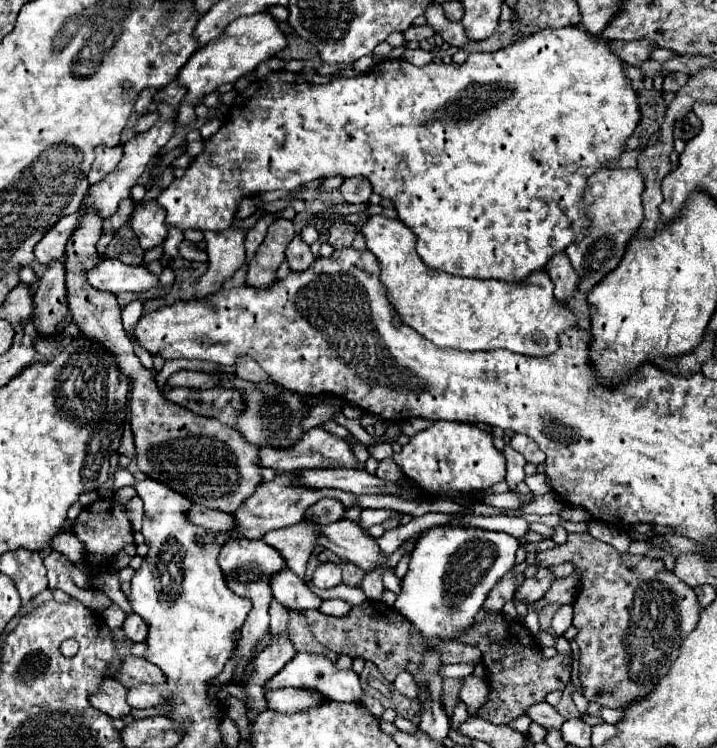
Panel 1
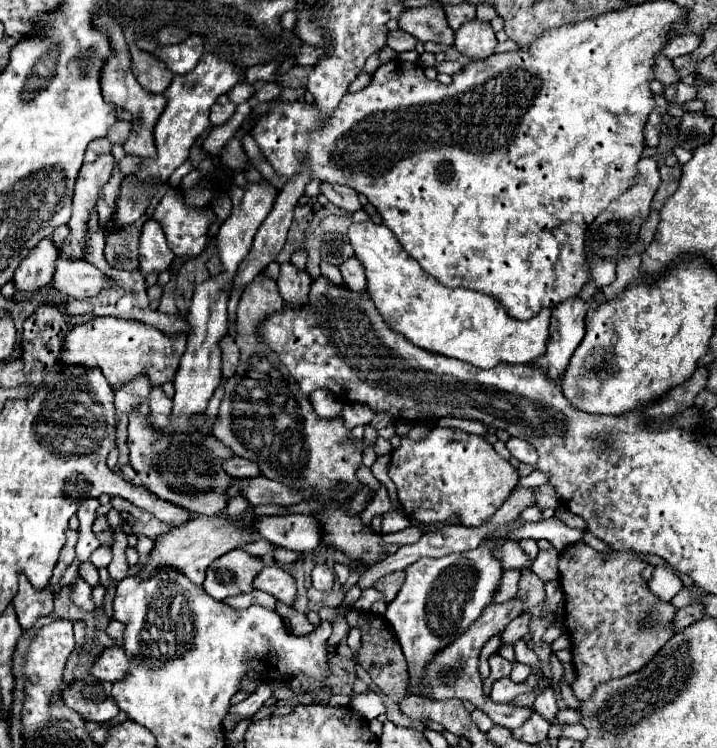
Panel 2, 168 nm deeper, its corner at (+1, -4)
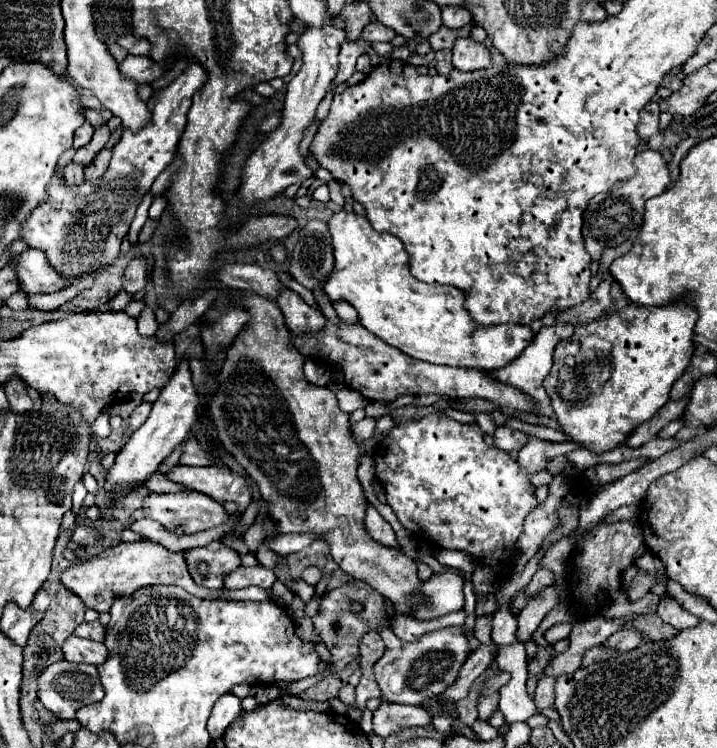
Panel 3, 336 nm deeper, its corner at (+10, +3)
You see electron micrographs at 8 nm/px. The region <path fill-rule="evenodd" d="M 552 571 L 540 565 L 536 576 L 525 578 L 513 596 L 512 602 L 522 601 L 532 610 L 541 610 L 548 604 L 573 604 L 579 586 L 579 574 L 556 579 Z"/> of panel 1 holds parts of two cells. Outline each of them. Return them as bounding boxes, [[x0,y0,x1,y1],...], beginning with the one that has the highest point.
[[512,565,556,604],[529,572,579,610]]

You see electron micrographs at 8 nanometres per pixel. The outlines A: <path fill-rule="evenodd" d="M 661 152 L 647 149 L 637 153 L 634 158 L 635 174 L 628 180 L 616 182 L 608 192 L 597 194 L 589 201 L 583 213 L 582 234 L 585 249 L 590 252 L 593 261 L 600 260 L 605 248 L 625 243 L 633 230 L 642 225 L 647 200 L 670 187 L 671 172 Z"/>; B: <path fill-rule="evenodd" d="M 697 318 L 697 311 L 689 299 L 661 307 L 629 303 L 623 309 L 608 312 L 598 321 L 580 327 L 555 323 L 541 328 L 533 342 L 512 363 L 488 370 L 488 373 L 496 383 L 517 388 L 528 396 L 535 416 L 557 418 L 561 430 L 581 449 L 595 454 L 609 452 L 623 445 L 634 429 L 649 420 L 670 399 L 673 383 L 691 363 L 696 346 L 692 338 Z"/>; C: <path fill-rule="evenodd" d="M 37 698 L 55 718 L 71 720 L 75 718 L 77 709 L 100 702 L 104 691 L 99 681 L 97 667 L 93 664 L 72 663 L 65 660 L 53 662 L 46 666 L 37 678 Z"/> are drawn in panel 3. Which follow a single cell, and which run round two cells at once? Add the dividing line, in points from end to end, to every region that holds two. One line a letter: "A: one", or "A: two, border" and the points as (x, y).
A: one
B: two, border (574, 327), (570, 336), (553, 350), (552, 364), (542, 380), (542, 387), (556, 417)
C: one

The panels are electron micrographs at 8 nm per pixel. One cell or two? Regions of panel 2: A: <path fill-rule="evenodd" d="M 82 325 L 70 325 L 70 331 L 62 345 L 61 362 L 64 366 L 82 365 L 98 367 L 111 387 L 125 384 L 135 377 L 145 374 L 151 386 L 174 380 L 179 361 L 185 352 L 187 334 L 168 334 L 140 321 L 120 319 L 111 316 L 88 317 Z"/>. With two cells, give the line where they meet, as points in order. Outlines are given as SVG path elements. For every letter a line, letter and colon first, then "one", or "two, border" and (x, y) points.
A: one

